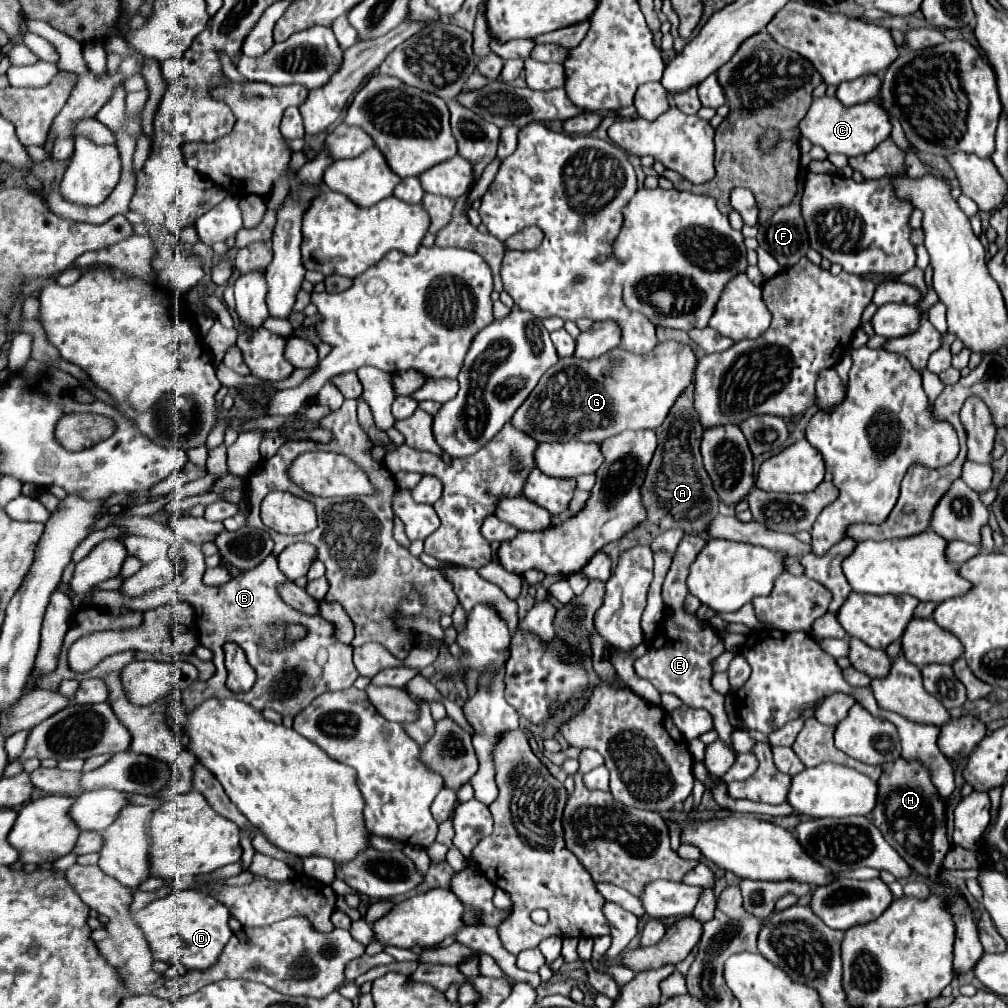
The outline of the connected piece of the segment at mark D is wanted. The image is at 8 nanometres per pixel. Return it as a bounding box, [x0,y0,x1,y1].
[132,891,232,969]

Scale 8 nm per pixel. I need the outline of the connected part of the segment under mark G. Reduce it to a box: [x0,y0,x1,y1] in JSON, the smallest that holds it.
[512,341,696,443]

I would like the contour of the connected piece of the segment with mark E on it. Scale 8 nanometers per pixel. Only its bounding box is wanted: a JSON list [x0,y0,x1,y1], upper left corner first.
[634,535,734,745]

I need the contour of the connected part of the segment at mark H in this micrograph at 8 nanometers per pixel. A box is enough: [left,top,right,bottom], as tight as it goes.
[868,761,950,879]

